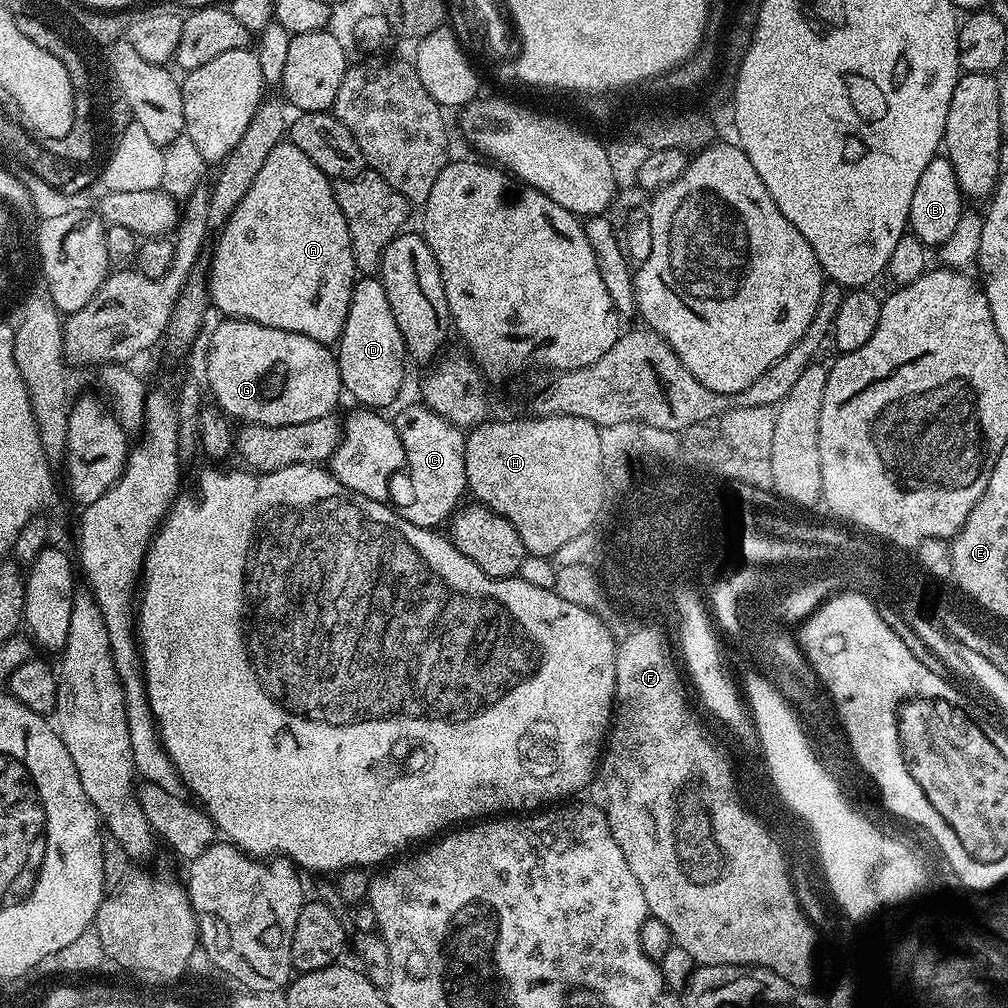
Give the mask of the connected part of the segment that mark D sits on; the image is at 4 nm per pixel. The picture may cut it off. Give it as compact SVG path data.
M378 278L357 279L352 287L350 310L346 314L346 322L342 326L342 334L338 347L334 352L336 365L340 371L340 386L357 400L357 405L368 410L388 410L392 403L400 396L404 388L404 360L406 349L402 330L398 330L398 322L394 322L394 310L390 310L390 301L386 298L384 283Z

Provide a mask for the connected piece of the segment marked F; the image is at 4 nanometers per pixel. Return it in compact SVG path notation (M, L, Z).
M636 628L624 637L619 637L616 645L616 661L614 662L616 675L616 694L614 697L614 711L612 723L602 749L602 755L596 766L596 774L590 785L591 803L606 814L606 822L610 826L610 834L614 834L614 842L618 842L626 863L630 866L630 874L638 878L638 886L642 886L642 894L646 894L646 906L650 916L658 919L672 935L672 944L686 950L690 958L697 965L702 964L746 964L758 968L769 968L774 974L786 978L798 989L804 990L812 980L812 959L818 956L818 937L816 929L804 916L803 912L796 912L795 901L788 889L788 882L781 867L780 855L772 840L765 836L756 824L751 823L744 812L731 803L731 792L727 789L727 771L721 769L725 749L720 749L708 737L702 721L696 717L694 709L688 705L684 697L684 684L680 681L680 672L676 669L676 660L672 657L672 648L664 637L660 628Z

